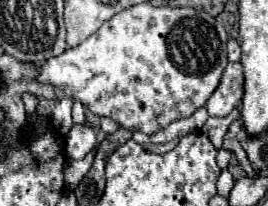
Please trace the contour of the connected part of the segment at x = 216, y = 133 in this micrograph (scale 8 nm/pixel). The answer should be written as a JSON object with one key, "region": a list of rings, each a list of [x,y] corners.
{"region":[[[236,107],[226,117],[209,117],[205,125],[202,127],[201,132],[205,132],[216,150],[219,150],[222,148],[223,140],[228,131],[228,127],[233,121],[239,119],[240,116],[241,112],[239,108]]]}

